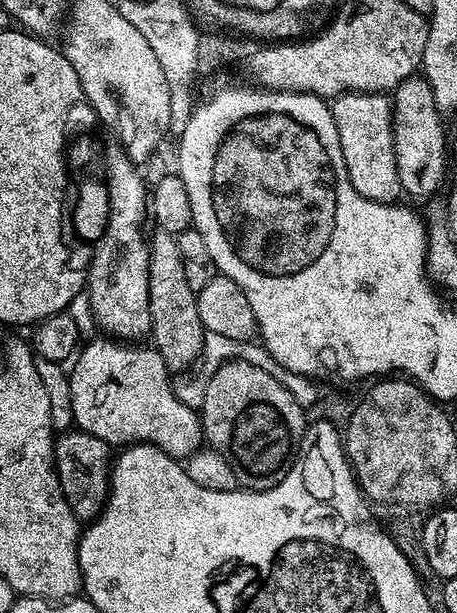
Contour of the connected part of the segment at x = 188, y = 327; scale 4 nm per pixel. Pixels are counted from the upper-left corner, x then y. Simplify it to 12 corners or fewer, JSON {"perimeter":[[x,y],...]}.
{"perimeter":[[149,236],[149,333],[172,373],[203,354],[175,237]]}

